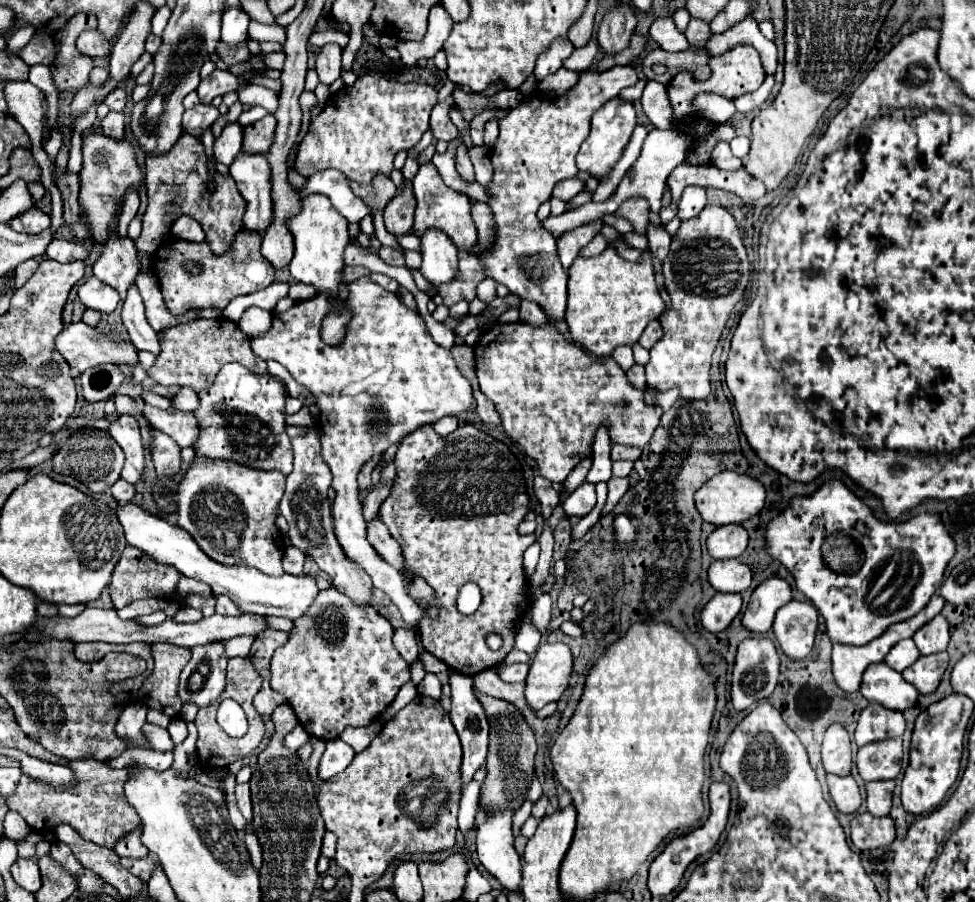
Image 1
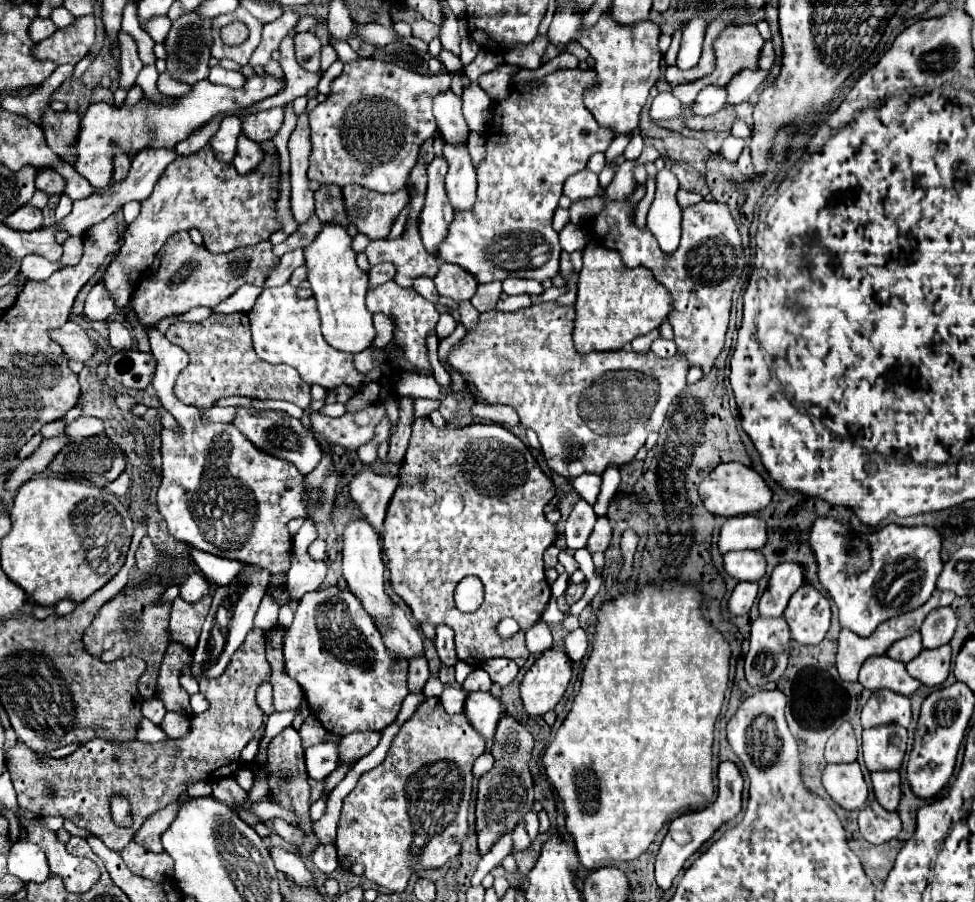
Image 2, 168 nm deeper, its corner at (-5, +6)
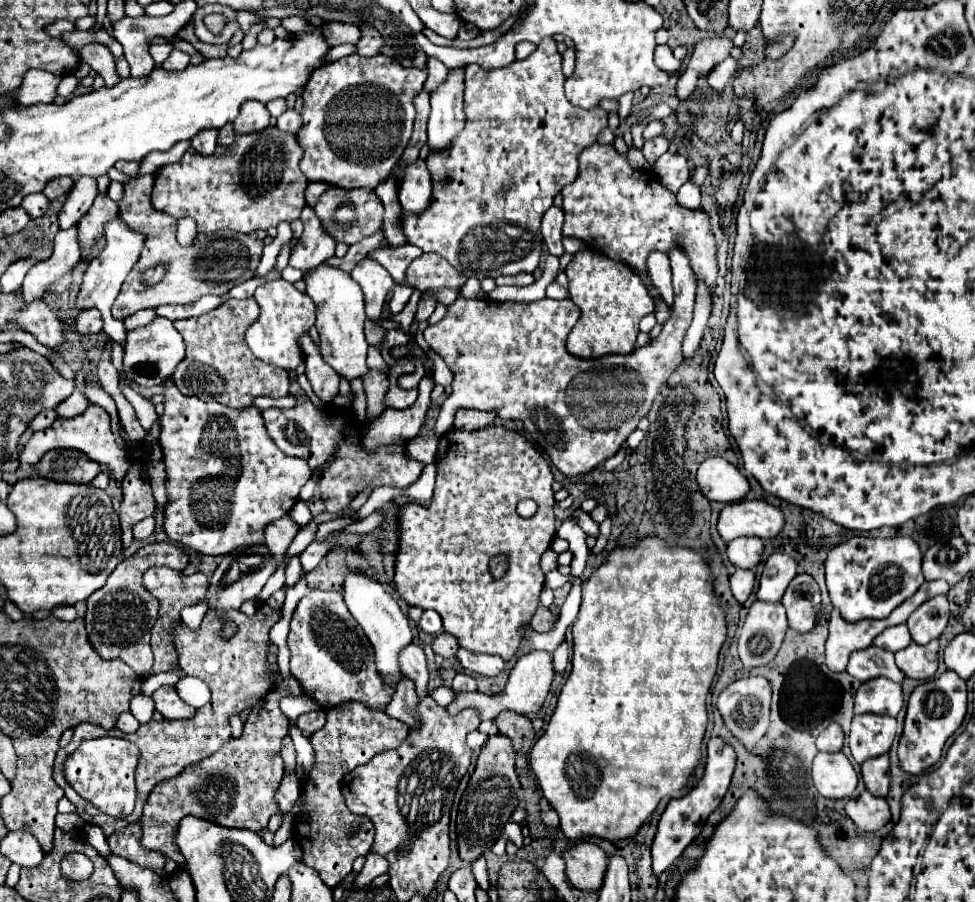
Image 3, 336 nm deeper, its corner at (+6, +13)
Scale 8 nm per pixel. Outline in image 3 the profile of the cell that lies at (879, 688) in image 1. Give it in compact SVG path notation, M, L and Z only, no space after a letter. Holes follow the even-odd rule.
M866 647L860 651L854 651L850 655L850 663L846 669L852 677L856 677L858 681L870 681L876 677L886 677L892 679L894 683L902 683L902 679L906 677L894 663L894 653L880 649L880 647Z

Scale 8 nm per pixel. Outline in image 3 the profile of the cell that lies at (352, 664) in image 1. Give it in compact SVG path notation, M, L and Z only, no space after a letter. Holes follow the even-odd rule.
M312 589L300 599L290 623L288 649L292 677L298 679L304 693L320 703L324 711L344 703L362 703L368 709L384 711L396 691L396 687L388 687L388 683L380 679L380 671L374 667L372 643L368 643L356 619L352 619L338 591Z

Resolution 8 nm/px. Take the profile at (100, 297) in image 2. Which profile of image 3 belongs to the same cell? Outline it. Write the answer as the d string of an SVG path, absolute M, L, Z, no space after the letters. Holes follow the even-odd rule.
M96 309L78 311L78 315L76 315L76 329L78 329L82 335L98 333L98 331L102 329L102 317L100 317L100 311L96 311Z

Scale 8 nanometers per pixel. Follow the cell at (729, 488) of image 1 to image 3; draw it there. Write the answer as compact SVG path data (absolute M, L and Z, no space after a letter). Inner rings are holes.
M708 457L698 467L696 481L708 501L734 503L742 501L750 491L748 479L724 457Z

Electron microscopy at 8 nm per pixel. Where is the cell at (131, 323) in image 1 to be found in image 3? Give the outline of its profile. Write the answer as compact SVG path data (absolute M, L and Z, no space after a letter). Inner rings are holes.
M166 379L162 383L164 387L164 413L160 417L160 449L162 449L162 461L166 465L166 495L168 495L168 503L164 505L164 531L168 535L170 541L178 543L178 545L184 545L184 547L190 547L194 549L196 553L202 553L202 555L228 555L230 551L238 549L238 547L252 547L252 545L260 545L264 543L264 529L268 523L284 517L290 513L290 509L294 507L294 503L298 501L298 495L300 495L300 489L304 487L304 483L310 479L312 475L312 469L308 467L308 463L304 463L304 459L298 459L298 457L288 457L284 455L274 443L272 439L268 437L266 429L264 429L264 423L262 423L262 417L260 417L260 409L256 407L244 407L244 409L232 409L232 407L226 407L226 405L220 405L216 401L200 401L200 399L192 399L192 397L186 397L182 395L172 379ZM196 481L218 481L220 487L192 487Z

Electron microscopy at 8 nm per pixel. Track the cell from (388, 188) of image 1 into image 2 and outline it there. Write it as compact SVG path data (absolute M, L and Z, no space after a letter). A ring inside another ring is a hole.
M349 184L349 186L343 186L341 192L343 192L343 202L345 202L345 212L347 212L349 224L355 224L359 234L365 234L369 240L383 240L383 238L387 238L395 218L407 206L407 192L405 192L405 188L395 192L395 194L375 194L371 190L363 190L361 186Z

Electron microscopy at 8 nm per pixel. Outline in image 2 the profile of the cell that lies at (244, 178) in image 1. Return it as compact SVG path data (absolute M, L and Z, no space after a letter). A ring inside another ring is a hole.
M241 134L237 140L237 152L233 158L233 166L239 170L239 174L247 174L247 170L253 170L261 160L263 160L261 146Z

